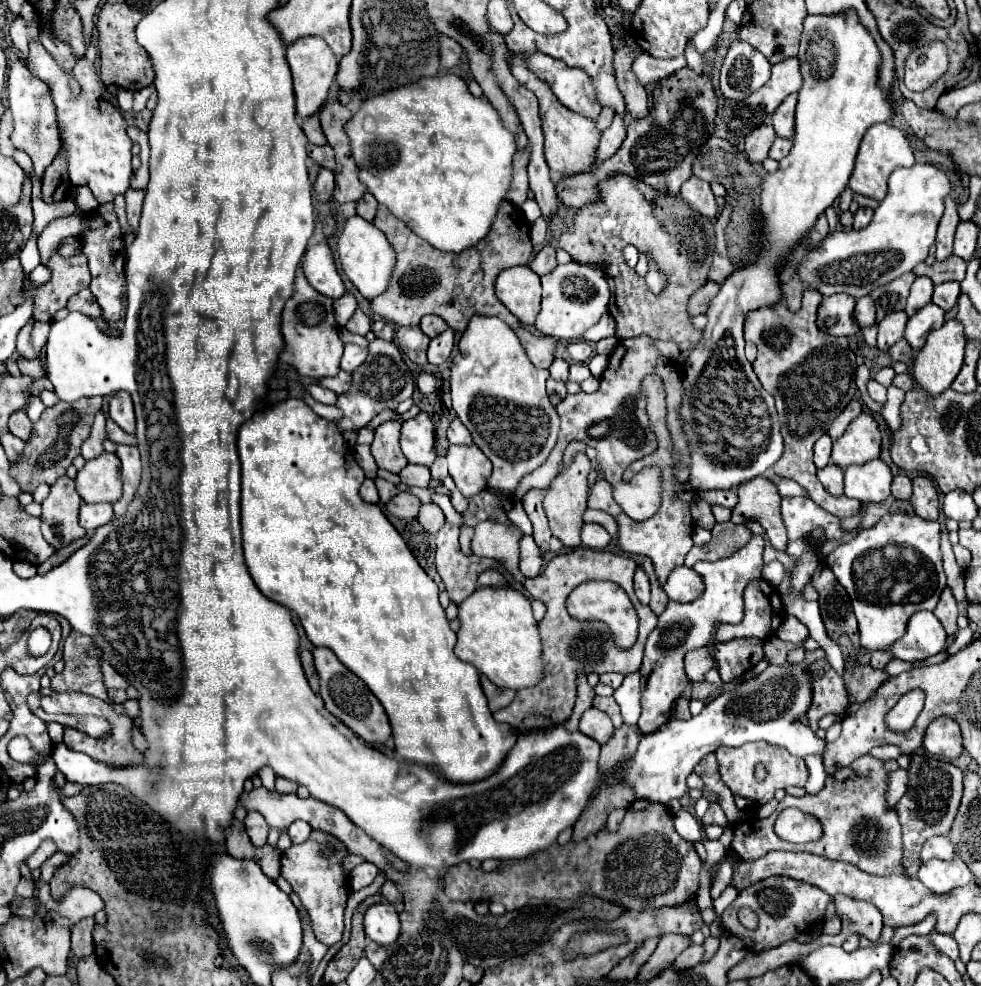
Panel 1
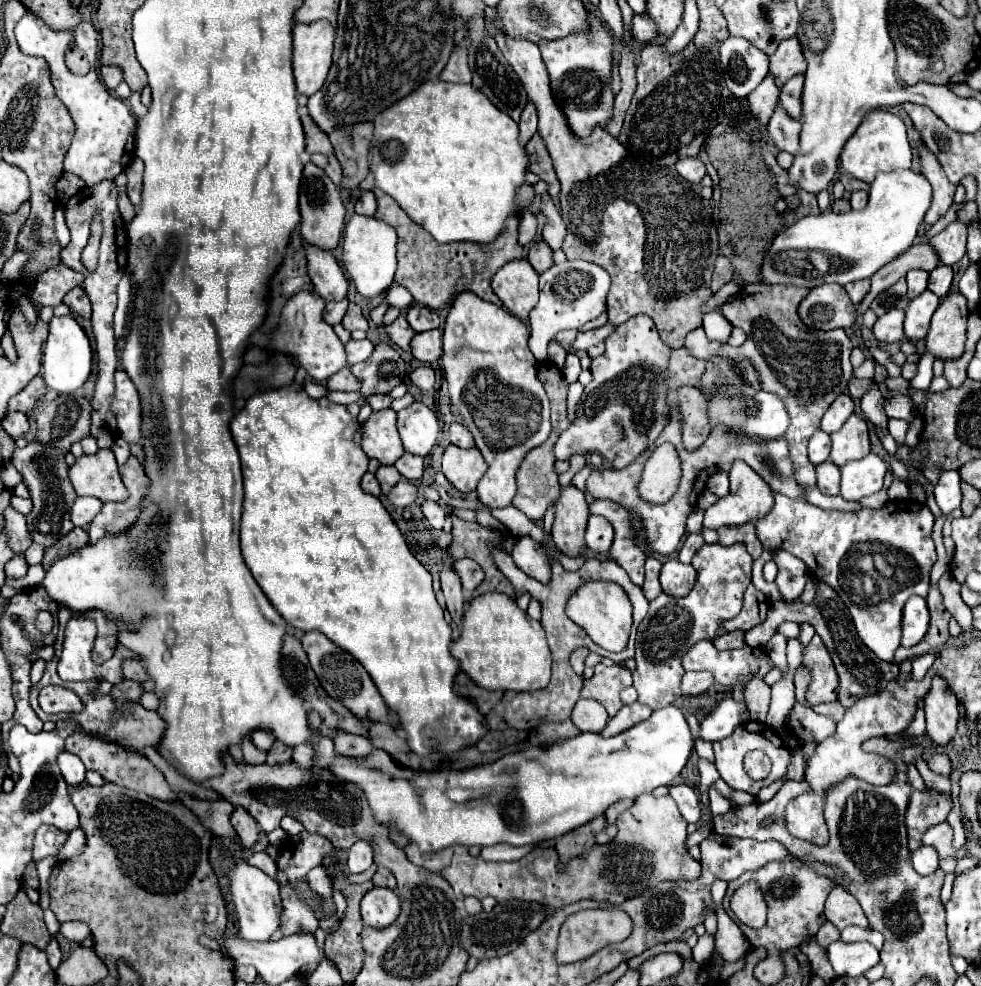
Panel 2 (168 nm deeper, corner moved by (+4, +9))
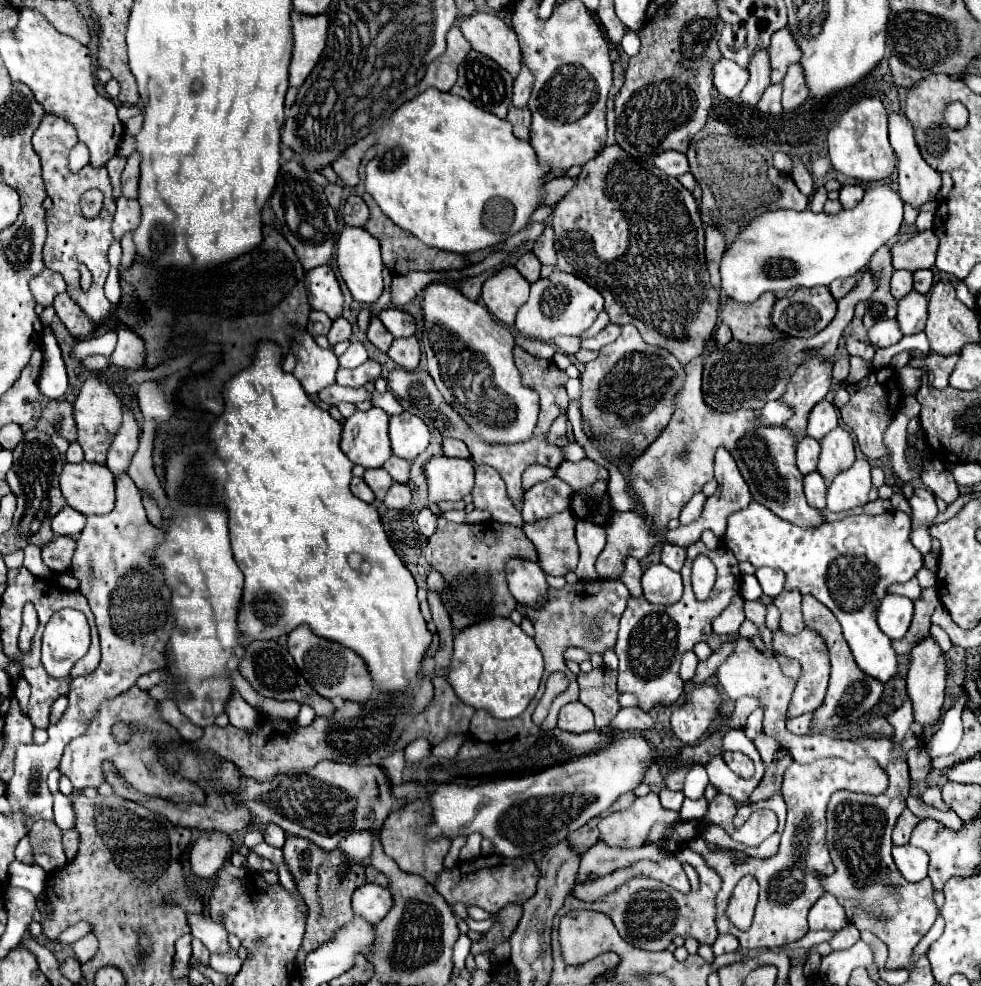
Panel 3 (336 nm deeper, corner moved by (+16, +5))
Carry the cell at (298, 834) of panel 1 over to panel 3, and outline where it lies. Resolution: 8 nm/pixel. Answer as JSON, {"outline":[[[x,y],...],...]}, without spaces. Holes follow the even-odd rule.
{"outline":[[[268,824],[268,826],[264,826],[262,830],[264,830],[264,840],[266,840],[268,844],[272,844],[274,848],[282,848],[282,846],[284,846],[286,834],[284,834],[284,830],[282,830],[280,826]]]}

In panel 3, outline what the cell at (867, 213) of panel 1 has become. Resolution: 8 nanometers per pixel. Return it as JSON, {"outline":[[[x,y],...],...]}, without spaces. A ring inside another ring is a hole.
{"outline":[[[844,186],[840,190],[840,204],[844,208],[854,208],[864,196],[864,188],[862,186]]]}

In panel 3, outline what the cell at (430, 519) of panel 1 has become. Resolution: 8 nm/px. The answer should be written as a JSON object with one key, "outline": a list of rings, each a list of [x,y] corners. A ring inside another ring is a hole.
{"outline":[[[422,508],[416,518],[418,518],[420,532],[422,532],[424,536],[432,536],[434,530],[436,530],[436,520],[438,520],[438,518],[436,518],[428,508]]]}

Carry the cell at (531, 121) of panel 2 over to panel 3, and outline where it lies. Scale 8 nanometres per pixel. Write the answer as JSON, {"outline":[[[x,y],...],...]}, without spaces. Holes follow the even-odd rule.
{"outline":[[[522,66],[520,76],[514,80],[514,98],[512,98],[512,104],[516,108],[528,106],[528,98],[530,98],[530,92],[532,92],[532,84],[534,84],[532,72],[526,66]]]}

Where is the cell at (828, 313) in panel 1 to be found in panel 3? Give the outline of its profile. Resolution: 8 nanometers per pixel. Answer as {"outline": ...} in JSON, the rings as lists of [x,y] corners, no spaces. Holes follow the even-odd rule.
{"outline":[[[826,286],[794,288],[776,300],[772,322],[788,336],[810,338],[836,316],[836,300]]]}

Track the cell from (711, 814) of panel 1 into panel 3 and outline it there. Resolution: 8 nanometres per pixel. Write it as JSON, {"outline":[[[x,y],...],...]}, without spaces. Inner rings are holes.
{"outline":[[[698,798],[698,800],[684,800],[680,816],[682,820],[702,820],[708,814],[708,800]]]}

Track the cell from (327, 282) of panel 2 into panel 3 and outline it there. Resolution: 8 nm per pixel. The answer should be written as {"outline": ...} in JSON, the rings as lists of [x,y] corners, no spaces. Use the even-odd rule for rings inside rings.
{"outline":[[[328,264],[308,270],[304,274],[304,284],[306,284],[308,302],[310,302],[312,310],[322,310],[332,320],[342,316],[344,296],[340,292],[336,274],[334,274],[334,270]]]}

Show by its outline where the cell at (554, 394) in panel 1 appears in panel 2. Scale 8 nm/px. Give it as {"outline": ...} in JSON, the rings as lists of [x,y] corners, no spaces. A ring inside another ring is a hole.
{"outline":[[[374,188],[372,192],[378,200],[378,212],[374,218],[390,224],[398,232],[396,282],[400,282],[404,288],[408,288],[408,292],[414,296],[416,304],[428,306],[430,310],[440,310],[442,306],[448,306],[456,294],[468,290],[468,292],[474,292],[476,296],[484,298],[486,302],[502,306],[500,298],[490,288],[490,280],[500,266],[504,266],[506,262],[512,262],[512,260],[520,260],[524,254],[522,246],[518,244],[518,218],[516,216],[508,218],[504,232],[490,246],[474,244],[474,242],[438,244],[428,232],[424,232],[424,228],[420,228],[416,222],[412,222],[404,214],[404,210],[386,192],[380,192],[378,188]]]}

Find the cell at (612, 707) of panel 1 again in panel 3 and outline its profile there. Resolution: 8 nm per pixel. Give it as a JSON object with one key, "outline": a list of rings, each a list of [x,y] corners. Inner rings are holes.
{"outline":[[[594,668],[592,672],[578,674],[580,702],[586,704],[596,716],[596,730],[604,730],[620,710],[616,690],[616,670]]]}

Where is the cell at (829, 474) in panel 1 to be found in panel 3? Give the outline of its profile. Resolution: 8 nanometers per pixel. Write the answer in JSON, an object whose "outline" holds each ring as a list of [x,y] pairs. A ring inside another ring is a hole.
{"outline":[[[810,472],[804,476],[804,492],[810,506],[818,510],[826,508],[826,482],[820,472]]]}

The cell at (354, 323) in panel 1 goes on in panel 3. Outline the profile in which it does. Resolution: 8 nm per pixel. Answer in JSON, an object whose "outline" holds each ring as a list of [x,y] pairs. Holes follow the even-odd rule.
{"outline":[[[340,316],[340,318],[334,320],[334,324],[332,324],[332,328],[330,328],[330,332],[328,332],[328,340],[330,340],[330,344],[334,346],[334,344],[338,344],[338,342],[342,342],[342,340],[348,340],[350,334],[352,334],[350,322],[348,322],[344,316]]]}

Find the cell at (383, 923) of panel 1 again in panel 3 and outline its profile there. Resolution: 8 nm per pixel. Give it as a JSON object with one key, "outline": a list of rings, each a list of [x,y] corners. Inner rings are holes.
{"outline":[[[364,884],[352,896],[352,910],[354,916],[368,920],[370,924],[378,924],[388,910],[392,908],[392,894],[388,888],[378,884]]]}

